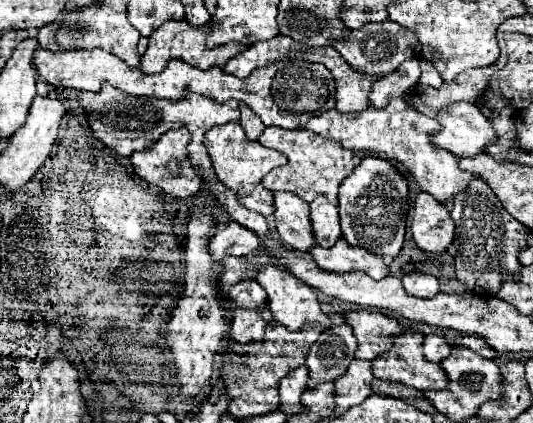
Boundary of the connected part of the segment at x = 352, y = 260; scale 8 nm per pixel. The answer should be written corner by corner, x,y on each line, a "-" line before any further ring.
338,239
338,243
328,249
316,245
308,253
322,271
330,271
330,273
364,271
372,279
384,279
390,273
380,255
372,255
360,247
350,247
346,239

